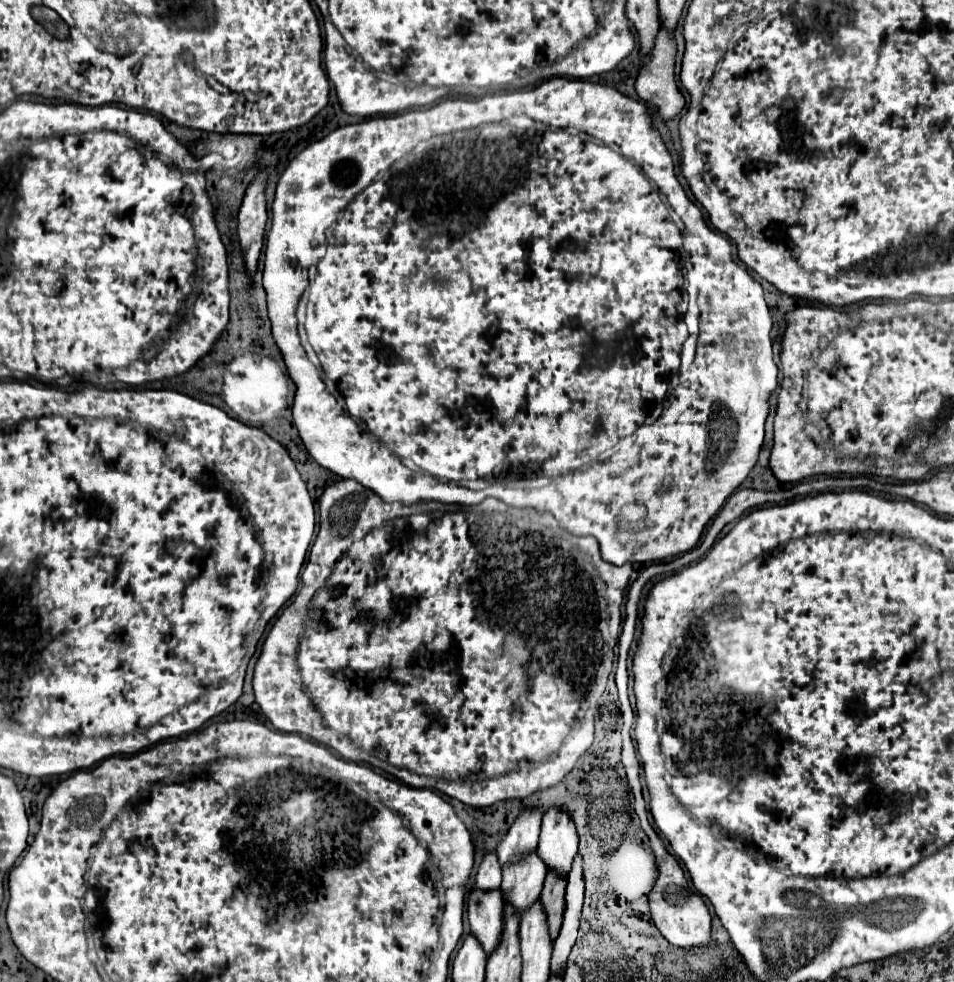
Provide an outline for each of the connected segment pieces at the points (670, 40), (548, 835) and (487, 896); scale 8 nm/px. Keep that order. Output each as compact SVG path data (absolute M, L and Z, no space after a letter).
M660 29L654 53L636 79L638 97L652 105L664 121L676 117L686 105L674 79L674 57L676 41L666 29Z
M550 809L542 819L542 833L538 843L538 857L544 861L546 869L566 879L572 861L578 851L578 833L572 817L566 811Z
M470 891L468 899L468 921L470 933L478 939L482 949L490 955L502 941L504 933L504 911L502 897L498 891Z

